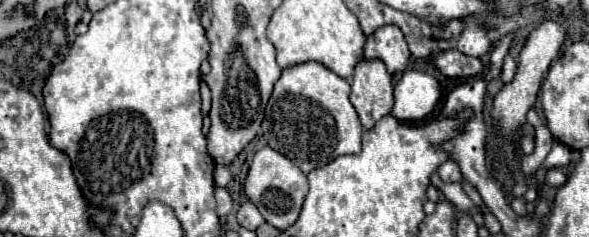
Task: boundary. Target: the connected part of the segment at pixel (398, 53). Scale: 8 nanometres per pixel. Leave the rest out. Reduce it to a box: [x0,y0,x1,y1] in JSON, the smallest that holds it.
[363,25,411,75]

